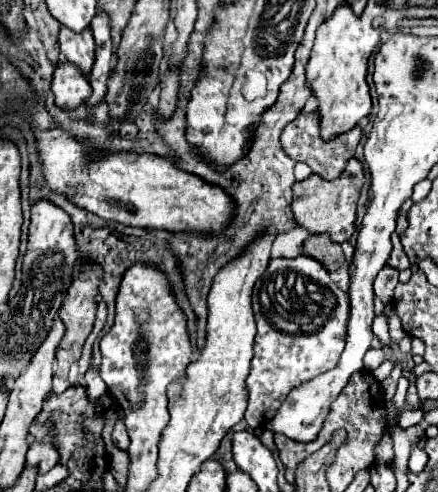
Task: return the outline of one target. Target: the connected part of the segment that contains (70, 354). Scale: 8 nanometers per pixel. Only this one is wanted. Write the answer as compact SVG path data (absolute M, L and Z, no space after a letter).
M79 266L79 272L77 276L73 278L71 282L71 288L67 290L67 300L63 302L61 310L59 310L59 318L63 320L65 324L65 336L57 348L57 376L59 378L67 378L67 372L69 372L69 366L79 360L81 356L81 348L83 348L83 342L87 340L91 328L93 328L93 320L95 320L95 310L97 310L97 278L101 278L101 270L97 270L97 266L89 266L89 270L81 270Z

